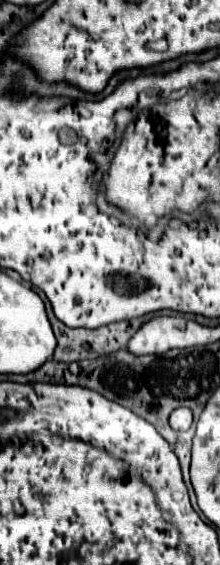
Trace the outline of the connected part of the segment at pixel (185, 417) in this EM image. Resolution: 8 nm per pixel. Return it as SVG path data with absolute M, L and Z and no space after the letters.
M178 407L170 415L170 427L176 431L188 431L192 425L192 411L188 407Z

